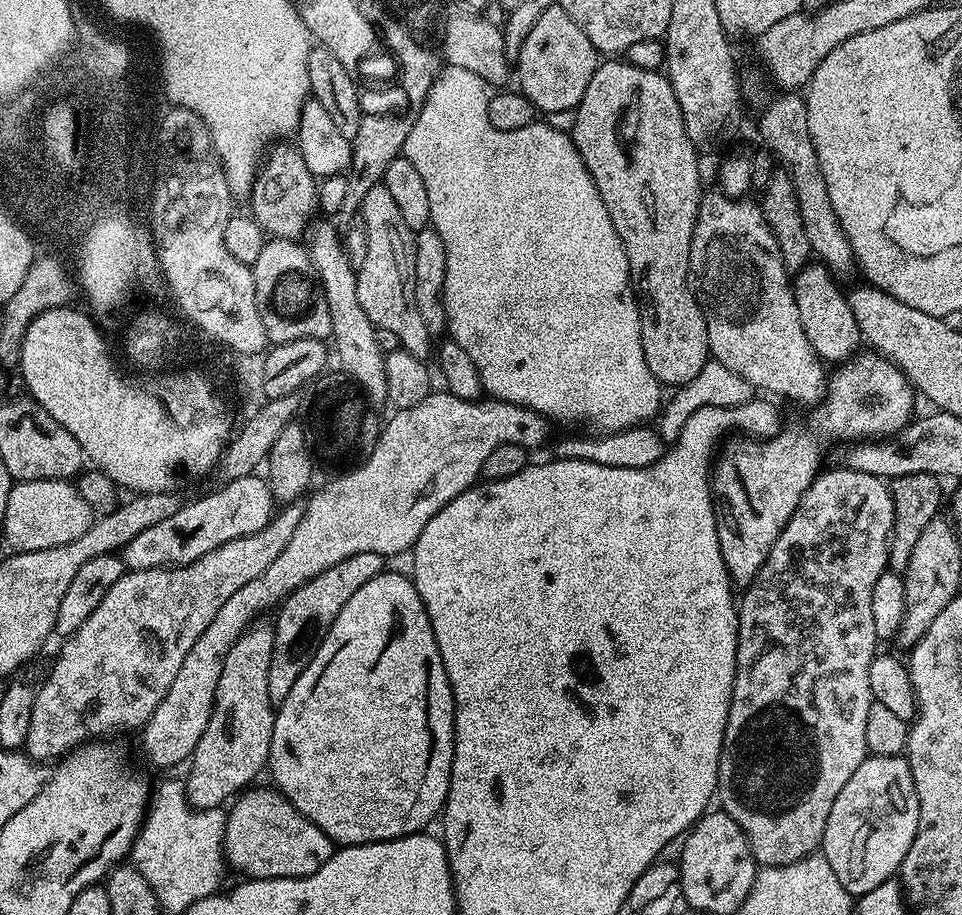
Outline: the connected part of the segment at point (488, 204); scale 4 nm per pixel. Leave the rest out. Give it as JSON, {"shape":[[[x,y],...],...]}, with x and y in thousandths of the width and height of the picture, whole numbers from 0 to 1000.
{"shape":[[[471,70],[458,73],[457,80],[453,82],[451,103],[446,104],[445,108],[436,115],[433,122],[437,123],[433,125],[432,132],[427,132],[418,167],[426,177],[430,177],[435,190],[439,190],[439,199],[443,199],[443,209],[447,215],[448,248],[452,249],[455,256],[459,256],[459,264],[464,269],[462,341],[466,344],[465,366],[470,366],[467,367],[469,375],[480,378],[480,383],[489,387],[489,396],[497,400],[499,423],[510,436],[547,444],[575,460],[612,463],[624,472],[636,472],[625,481],[586,481],[578,490],[579,499],[616,503],[643,511],[676,511],[690,497],[692,485],[681,467],[657,467],[676,458],[678,454],[681,456],[687,449],[688,422],[682,416],[680,409],[676,409],[676,400],[672,400],[672,387],[667,383],[665,364],[666,336],[659,318],[647,260],[642,260],[642,251],[638,251],[638,243],[634,238],[630,221],[626,221],[626,212],[622,212],[622,203],[617,201],[617,195],[609,184],[609,177],[605,175],[605,168],[599,163],[594,148],[587,141],[585,144],[582,140],[573,140],[570,136],[561,136],[562,133],[543,138],[543,142],[514,142],[514,138],[509,138],[507,123],[508,104],[508,92],[497,85],[493,77],[480,77],[480,72]]]}

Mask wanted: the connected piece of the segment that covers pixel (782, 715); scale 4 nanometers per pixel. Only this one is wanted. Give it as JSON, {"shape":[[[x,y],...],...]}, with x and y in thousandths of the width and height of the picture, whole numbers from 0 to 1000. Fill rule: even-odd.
{"shape":[[[870,509],[866,516],[856,515],[838,536],[832,554],[821,570],[817,570],[809,592],[805,592],[786,631],[772,644],[773,656],[771,651],[767,660],[769,694],[765,696],[765,740],[753,799],[744,864],[747,882],[759,890],[759,894],[763,894],[763,898],[767,898],[775,911],[787,945],[799,949],[821,946],[845,934],[857,921],[859,894],[863,894],[863,881],[867,881],[867,872],[871,872],[875,859],[884,855],[884,846],[888,846],[888,842],[892,842],[892,837],[896,837],[896,833],[904,825],[900,815],[900,780],[909,768],[904,754],[904,723],[913,716],[909,666],[904,663],[904,654],[909,654],[909,640],[913,632],[923,621],[923,597],[930,576],[927,534],[916,521],[896,518],[876,509]]]}

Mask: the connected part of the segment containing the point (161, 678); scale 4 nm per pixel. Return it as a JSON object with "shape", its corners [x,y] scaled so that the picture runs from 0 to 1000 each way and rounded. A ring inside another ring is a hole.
{"shape":[[[314,544],[300,548],[292,555],[293,560],[288,558],[272,579],[241,589],[200,616],[132,624],[110,647],[109,654],[78,693],[63,703],[62,718],[54,736],[47,741],[46,749],[37,752],[35,772],[31,776],[31,802],[27,802],[25,812],[28,825],[38,833],[57,832],[93,808],[91,795],[95,791],[96,800],[100,803],[97,805],[100,807],[107,805],[104,804],[107,800],[116,800],[120,796],[144,797],[153,791],[154,786],[162,779],[162,773],[168,767],[173,754],[177,754],[177,745],[181,745],[199,706],[218,684],[232,659],[244,646],[256,640],[257,636],[274,626],[277,620],[293,605],[317,562],[319,548]]]}

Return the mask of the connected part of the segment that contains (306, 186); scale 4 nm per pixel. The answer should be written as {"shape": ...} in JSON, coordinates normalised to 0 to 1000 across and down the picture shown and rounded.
{"shape":[[[299,155],[280,161],[272,175],[272,184],[273,187],[262,199],[262,239],[268,243],[270,250],[280,259],[311,263],[325,244],[324,231],[327,233],[331,227],[330,195],[319,185],[312,163],[302,156],[299,158]]]}

